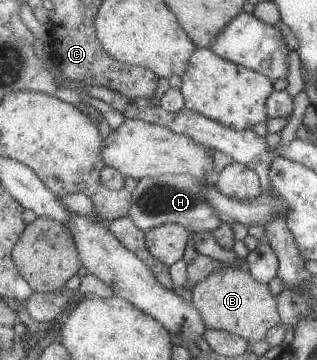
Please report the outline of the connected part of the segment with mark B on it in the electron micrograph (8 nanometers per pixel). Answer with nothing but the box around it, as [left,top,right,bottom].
[192,266,283,343]

